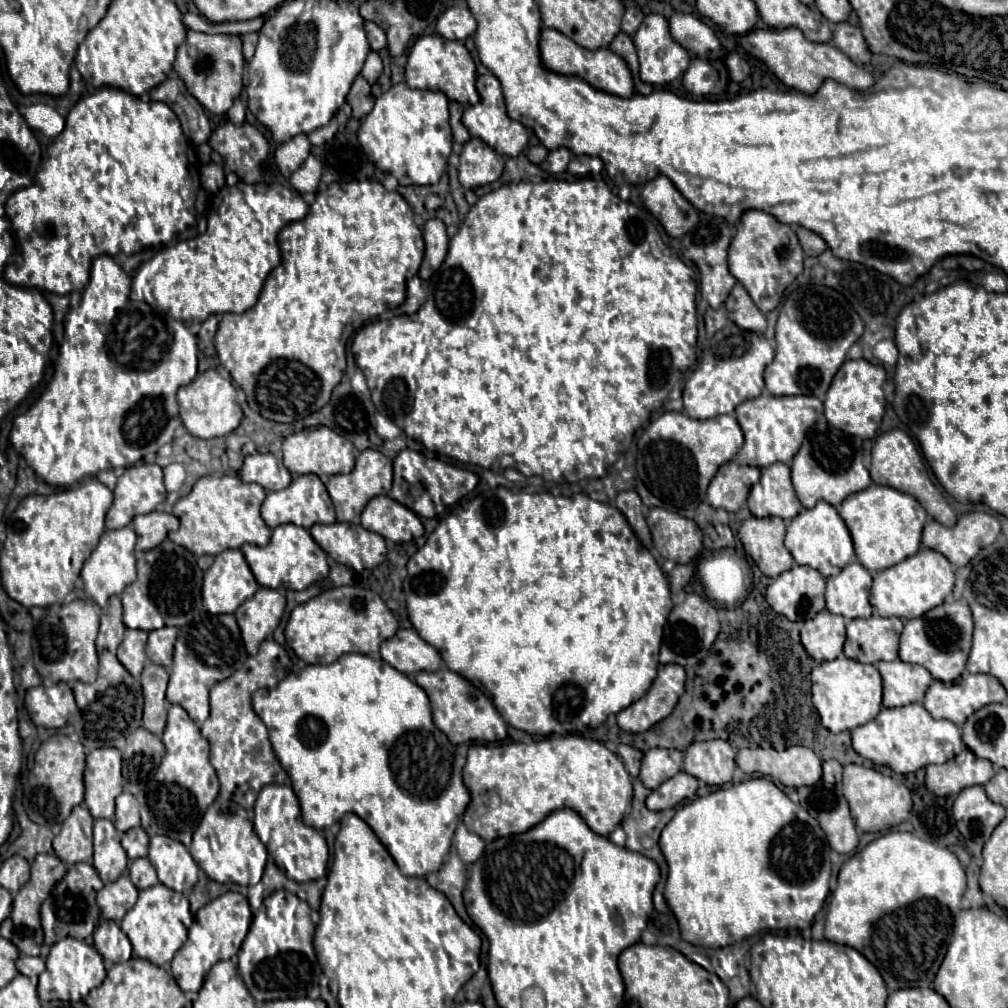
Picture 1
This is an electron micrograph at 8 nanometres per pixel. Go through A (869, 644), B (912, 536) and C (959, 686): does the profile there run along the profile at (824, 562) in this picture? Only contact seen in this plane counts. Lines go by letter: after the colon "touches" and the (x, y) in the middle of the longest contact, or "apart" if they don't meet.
A: apart
B: touches (848, 530)
C: apart

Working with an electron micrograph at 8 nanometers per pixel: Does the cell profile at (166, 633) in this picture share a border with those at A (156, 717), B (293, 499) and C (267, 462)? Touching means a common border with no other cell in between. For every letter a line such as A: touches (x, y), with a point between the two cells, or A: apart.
A: touches (158, 664)
B: apart
C: apart

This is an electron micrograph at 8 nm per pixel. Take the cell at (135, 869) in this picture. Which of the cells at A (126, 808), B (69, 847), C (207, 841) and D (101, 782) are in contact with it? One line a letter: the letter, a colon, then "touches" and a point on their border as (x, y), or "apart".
A: apart
B: apart
C: apart
D: apart

